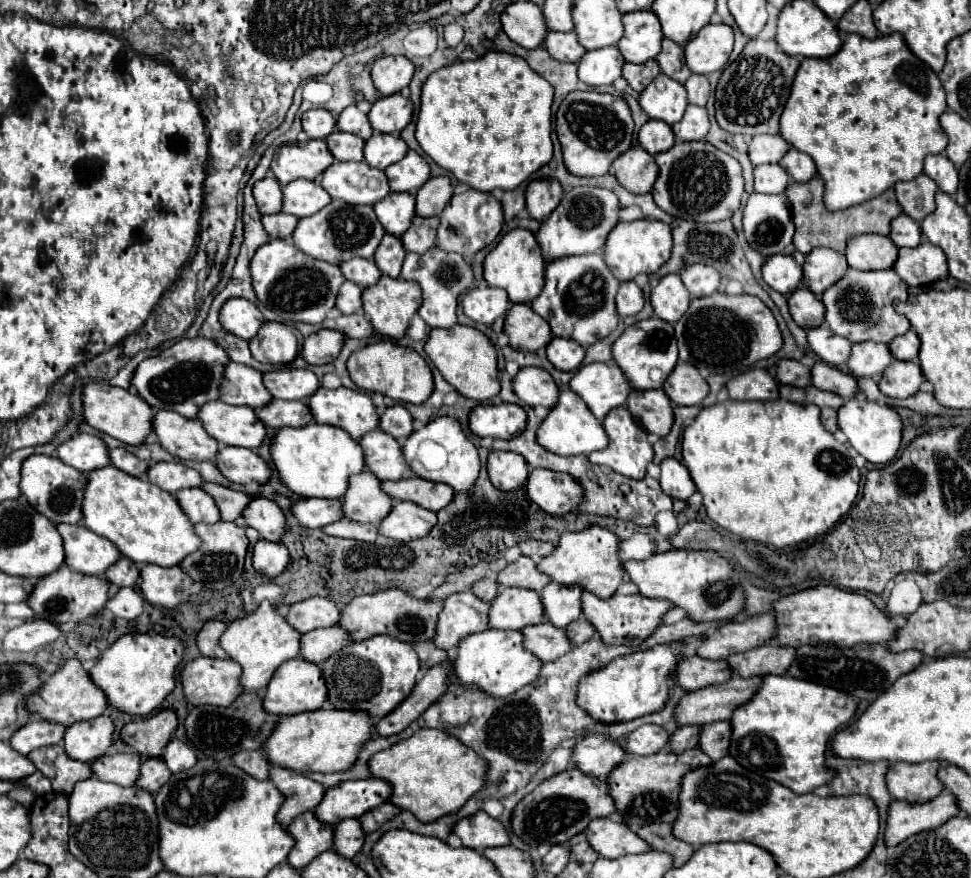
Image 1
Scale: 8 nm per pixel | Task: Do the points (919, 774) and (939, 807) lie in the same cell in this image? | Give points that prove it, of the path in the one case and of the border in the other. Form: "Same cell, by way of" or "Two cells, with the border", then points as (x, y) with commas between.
Two cells, with the border (893, 799), (904, 802), (923, 804), (924, 802), (929, 802), (930, 800), (937, 798), (940, 794), (942, 794), (942, 792), (945, 791)

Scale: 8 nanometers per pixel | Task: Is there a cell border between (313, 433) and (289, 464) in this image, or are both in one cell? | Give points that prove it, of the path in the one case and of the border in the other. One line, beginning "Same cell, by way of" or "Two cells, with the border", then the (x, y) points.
Same cell, by way of (298, 456)

